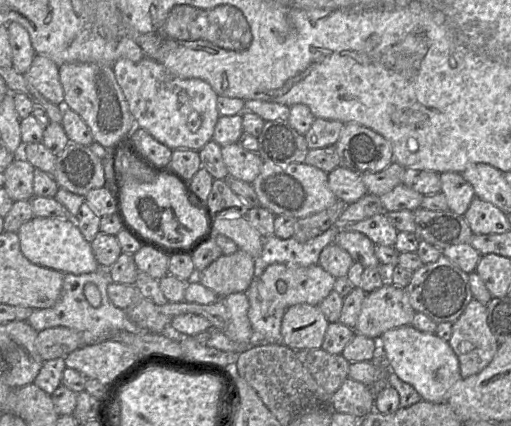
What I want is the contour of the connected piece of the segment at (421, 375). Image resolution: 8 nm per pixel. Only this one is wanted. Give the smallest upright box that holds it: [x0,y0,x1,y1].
[378,325,460,403]

